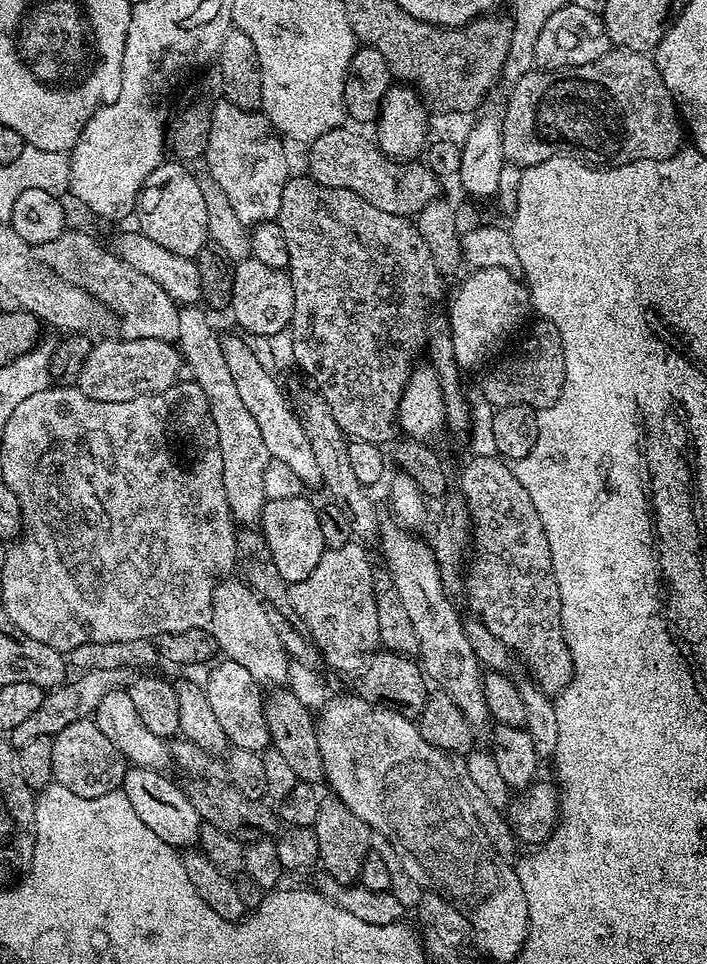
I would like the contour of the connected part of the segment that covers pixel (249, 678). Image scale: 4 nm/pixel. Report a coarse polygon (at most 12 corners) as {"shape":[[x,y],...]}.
{"shape":[[221,659],[203,681],[232,748],[263,753],[266,696]]}

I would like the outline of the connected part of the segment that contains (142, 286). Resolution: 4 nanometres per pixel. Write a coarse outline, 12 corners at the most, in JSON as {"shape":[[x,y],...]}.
{"shape":[[84,232],[39,245],[45,269],[86,290],[123,339],[179,341],[180,308]]}

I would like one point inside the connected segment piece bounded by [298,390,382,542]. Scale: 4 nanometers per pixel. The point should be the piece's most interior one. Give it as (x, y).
(328, 441)

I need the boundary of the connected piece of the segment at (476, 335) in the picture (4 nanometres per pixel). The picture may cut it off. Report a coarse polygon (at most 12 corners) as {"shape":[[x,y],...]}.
{"shape":[[474,268],[446,313],[456,366],[491,361],[530,316],[521,277]]}

